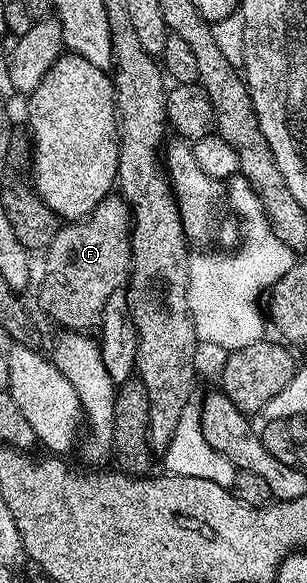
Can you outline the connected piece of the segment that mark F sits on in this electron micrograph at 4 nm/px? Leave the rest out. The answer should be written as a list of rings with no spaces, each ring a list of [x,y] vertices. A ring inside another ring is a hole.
[[[108,196],[88,218],[64,225],[45,251],[43,283],[39,286],[39,306],[67,332],[91,332],[100,325],[109,296],[120,291],[131,273],[131,211],[122,197]]]

